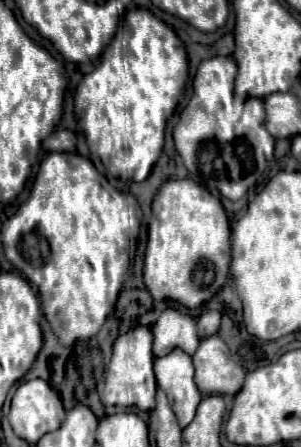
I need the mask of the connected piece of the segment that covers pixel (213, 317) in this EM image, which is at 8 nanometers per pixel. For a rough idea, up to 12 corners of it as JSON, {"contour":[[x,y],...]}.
{"contour":[[205,311],[197,321],[199,337],[219,331],[221,313]]}

